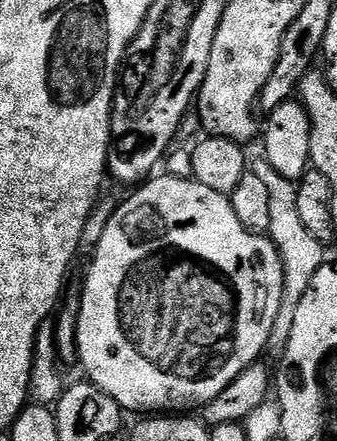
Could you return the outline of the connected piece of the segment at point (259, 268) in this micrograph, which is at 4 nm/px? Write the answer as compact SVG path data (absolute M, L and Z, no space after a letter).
M151 177L146 180L127 200L124 201L120 207L114 208L113 214L109 222L105 225L105 233L101 233L101 241L93 249L95 260L91 263L91 268L87 271L87 284L81 290L81 302L79 305L79 354L77 356L78 362L83 362L83 367L87 370L86 378L94 383L96 387L101 388L105 393L109 393L109 397L113 397L113 401L117 401L124 412L131 413L131 411L143 411L139 413L187 413L196 407L202 409L208 403L212 403L221 393L221 389L225 389L233 382L239 374L245 369L249 369L257 362L260 362L259 355L264 350L268 350L271 342L271 334L273 333L273 325L277 321L277 313L283 304L283 258L279 255L279 250L266 234L256 233L245 229L245 225L241 225L241 221L237 217L237 213L233 209L230 198L221 193L213 193L213 189L209 189L205 185L195 182L194 178L189 179L172 179L170 177L162 177L163 179L155 179Z

